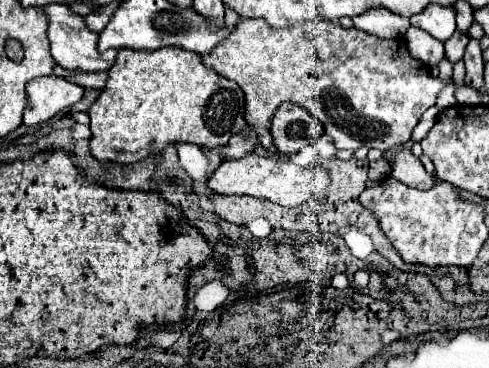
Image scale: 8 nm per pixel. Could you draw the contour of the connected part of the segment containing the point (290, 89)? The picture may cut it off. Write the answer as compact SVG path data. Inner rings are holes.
M242 20L236 28L208 54L202 54L206 68L234 80L246 96L244 120L258 134L265 149L273 148L270 133L272 114L282 102L292 102L306 108L316 120L322 122L324 132L332 136L336 148L358 150L360 146L378 148L382 152L396 144L406 144L412 136L420 116L434 106L436 96L444 82L432 78L428 66L412 58L404 38L378 38L356 28L344 30L338 24L300 24L300 28L272 28L264 20Z

